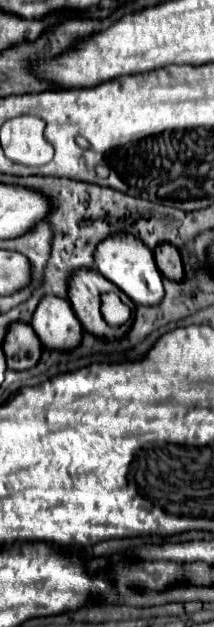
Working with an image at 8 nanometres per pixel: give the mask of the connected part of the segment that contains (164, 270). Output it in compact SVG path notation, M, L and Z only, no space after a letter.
M161 244L155 252L155 262L159 272L163 274L163 278L171 280L171 282L183 282L185 280L185 270L183 270L183 260L177 248L173 248L171 244Z

